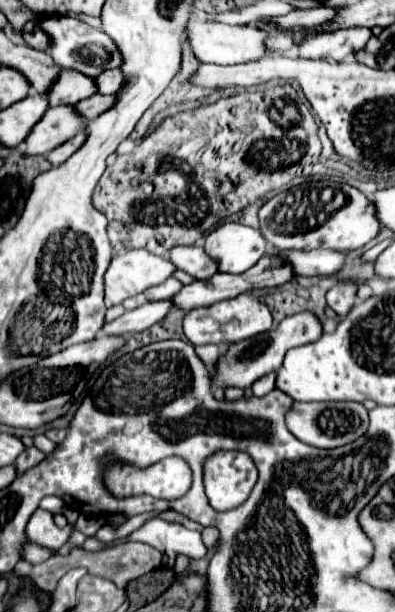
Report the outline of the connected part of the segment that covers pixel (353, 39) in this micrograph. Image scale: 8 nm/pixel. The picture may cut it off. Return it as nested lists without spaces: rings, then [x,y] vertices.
[[[274,27],[278,33],[290,31],[292,35],[298,35],[298,41],[294,43],[298,53],[306,59],[334,59],[342,61],[348,55],[352,55],[356,49],[362,49],[368,39],[372,37],[372,31],[368,27],[350,27],[350,29],[338,29],[338,31],[314,31],[310,27]]]

